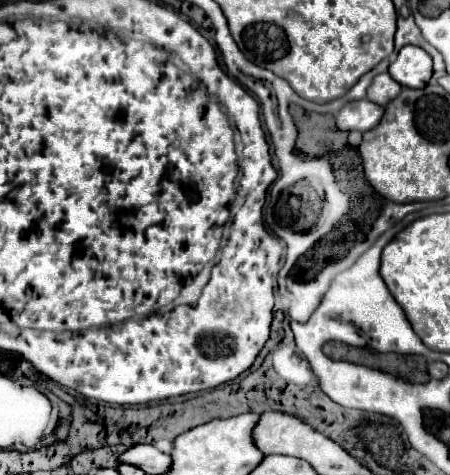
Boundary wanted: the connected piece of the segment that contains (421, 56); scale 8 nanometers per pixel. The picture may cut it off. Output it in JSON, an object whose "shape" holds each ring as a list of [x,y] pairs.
{"shape":[[[404,46],[398,52],[398,58],[390,64],[388,72],[402,86],[424,88],[432,78],[432,58],[422,48]]]}

